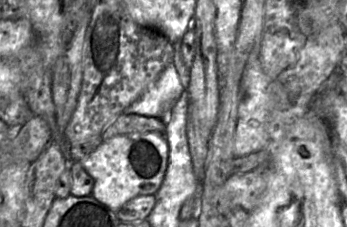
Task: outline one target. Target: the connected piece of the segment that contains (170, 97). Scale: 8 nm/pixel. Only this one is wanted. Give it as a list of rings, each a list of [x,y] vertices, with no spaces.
[[[171,62],[145,93],[123,112],[159,118],[167,116],[184,91],[178,72]]]

